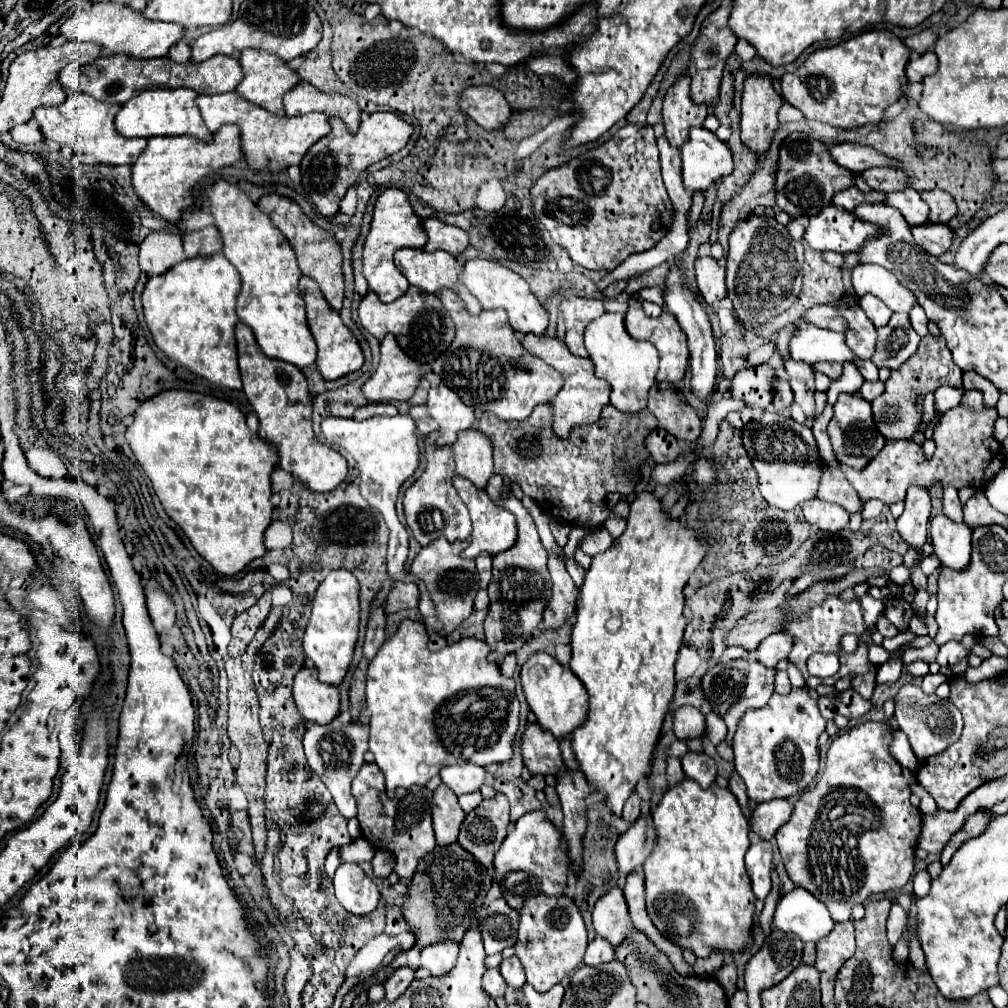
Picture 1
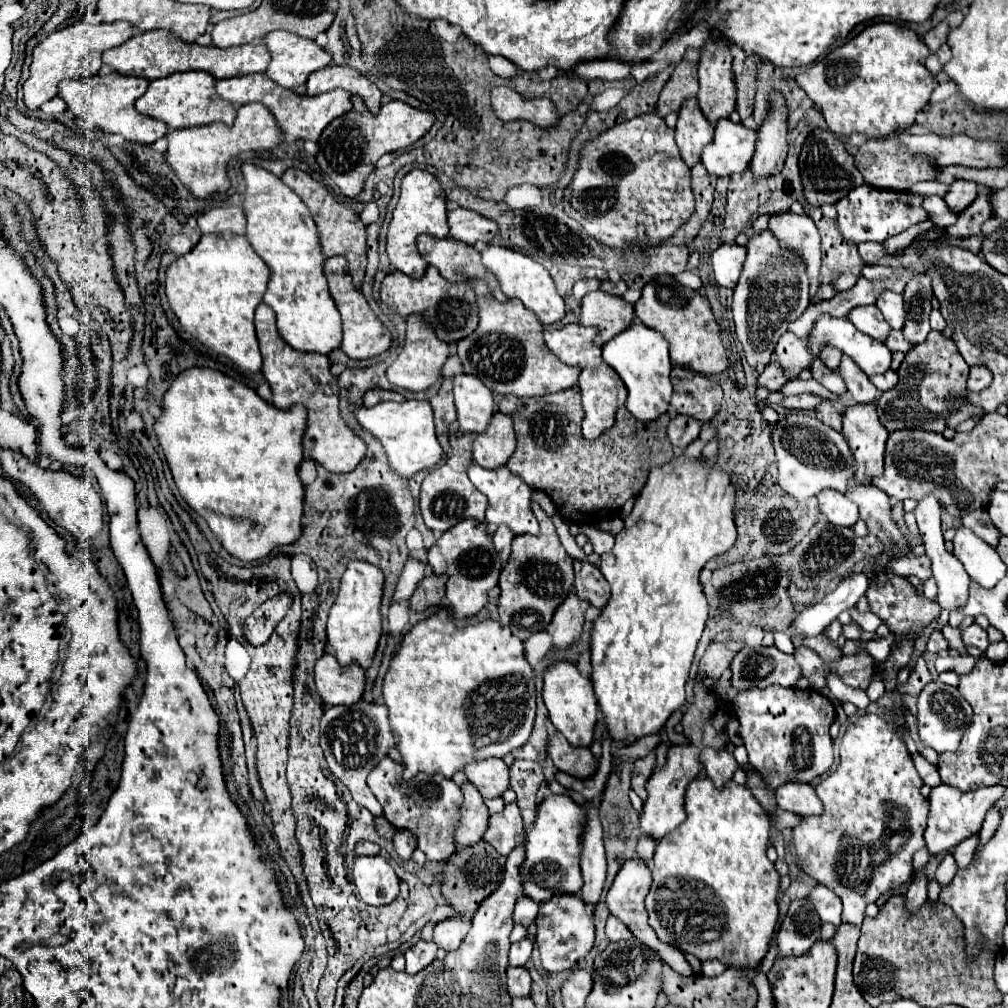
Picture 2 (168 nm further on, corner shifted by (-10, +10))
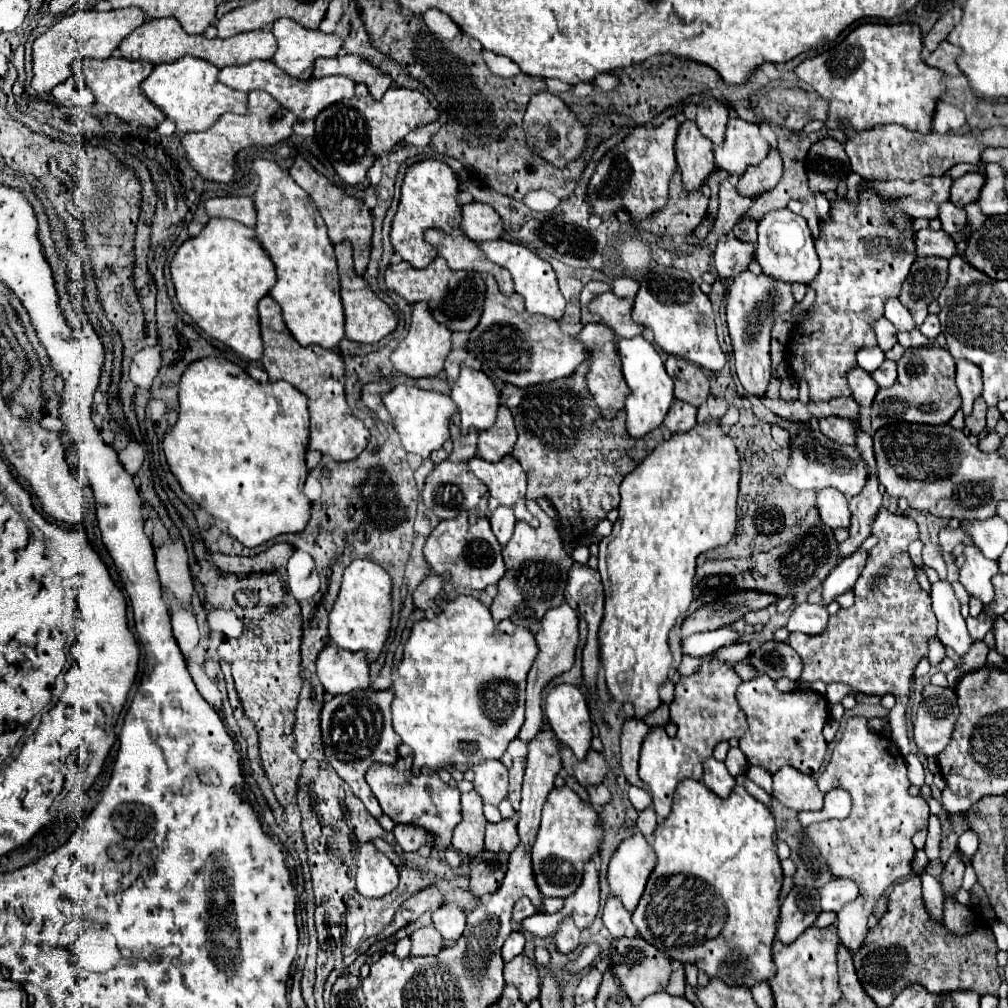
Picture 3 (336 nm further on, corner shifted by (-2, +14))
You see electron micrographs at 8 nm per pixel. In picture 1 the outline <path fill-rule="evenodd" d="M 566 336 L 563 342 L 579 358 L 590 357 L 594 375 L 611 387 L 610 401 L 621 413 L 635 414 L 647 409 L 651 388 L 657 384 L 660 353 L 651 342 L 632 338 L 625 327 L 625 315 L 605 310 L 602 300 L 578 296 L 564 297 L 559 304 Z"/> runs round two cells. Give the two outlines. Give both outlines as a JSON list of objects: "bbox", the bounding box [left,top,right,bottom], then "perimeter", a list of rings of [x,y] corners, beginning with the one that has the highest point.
[{"bbox":[559,297,607,358],"perimeter":[[[564,297],[560,301],[559,309],[566,327],[563,342],[568,350],[579,358],[589,357],[584,345],[584,331],[593,320],[607,313],[603,301],[591,297]]]},{"bbox":[584,312,660,414],"perimeter":[[[611,312],[596,318],[584,331],[584,345],[592,360],[594,375],[611,387],[611,406],[621,413],[635,414],[647,409],[649,393],[657,384],[660,353],[651,342],[632,338],[624,320],[625,315]]]}]

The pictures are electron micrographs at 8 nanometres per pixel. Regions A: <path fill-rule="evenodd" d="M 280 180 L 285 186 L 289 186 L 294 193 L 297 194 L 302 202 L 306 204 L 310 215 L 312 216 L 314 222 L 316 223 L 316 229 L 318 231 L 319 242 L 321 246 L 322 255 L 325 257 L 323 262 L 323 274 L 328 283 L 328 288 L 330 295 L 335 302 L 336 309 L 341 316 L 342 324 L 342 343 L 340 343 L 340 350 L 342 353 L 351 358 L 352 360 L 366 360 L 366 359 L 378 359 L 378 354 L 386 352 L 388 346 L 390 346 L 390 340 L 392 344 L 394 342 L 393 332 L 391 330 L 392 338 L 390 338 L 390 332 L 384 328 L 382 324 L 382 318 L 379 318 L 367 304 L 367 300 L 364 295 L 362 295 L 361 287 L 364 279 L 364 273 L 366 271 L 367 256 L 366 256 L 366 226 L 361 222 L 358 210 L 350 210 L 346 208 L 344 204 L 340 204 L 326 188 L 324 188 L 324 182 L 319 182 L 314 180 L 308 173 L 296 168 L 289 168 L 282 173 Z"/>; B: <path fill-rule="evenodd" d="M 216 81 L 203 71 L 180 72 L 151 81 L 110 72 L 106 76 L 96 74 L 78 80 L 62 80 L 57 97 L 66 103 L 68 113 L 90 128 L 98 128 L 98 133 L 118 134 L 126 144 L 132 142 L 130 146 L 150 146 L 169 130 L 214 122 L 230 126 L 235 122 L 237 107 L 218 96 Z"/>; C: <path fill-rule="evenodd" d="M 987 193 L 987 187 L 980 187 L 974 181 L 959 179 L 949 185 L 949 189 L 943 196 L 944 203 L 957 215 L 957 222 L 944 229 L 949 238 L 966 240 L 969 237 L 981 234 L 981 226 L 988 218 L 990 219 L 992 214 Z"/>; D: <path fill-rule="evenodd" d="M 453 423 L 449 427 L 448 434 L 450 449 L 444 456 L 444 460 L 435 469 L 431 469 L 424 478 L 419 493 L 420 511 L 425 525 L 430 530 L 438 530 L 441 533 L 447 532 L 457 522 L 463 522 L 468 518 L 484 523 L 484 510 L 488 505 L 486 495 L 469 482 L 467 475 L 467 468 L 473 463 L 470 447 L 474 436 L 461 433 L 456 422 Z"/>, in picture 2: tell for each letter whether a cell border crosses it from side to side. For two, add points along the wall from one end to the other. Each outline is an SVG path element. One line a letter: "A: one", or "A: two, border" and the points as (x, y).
A: two, border (325, 258), (331, 255), (340, 255), (346, 261), (347, 271), (352, 284), (360, 290)
B: two, border (149, 81), (145, 91), (134, 102), (134, 108), (139, 113), (161, 120), (168, 130)
C: two, border (980, 187), (973, 202), (962, 209), (957, 215)
D: one

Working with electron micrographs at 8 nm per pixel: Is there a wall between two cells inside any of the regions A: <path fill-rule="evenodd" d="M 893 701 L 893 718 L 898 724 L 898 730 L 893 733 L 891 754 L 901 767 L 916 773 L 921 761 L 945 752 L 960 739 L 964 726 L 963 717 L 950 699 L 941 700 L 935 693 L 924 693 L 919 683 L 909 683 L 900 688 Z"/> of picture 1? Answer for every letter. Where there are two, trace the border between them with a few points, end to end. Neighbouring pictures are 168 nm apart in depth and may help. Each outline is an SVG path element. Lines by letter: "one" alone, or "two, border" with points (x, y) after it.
A: two, border (898, 730), (906, 736), (913, 753), (920, 761)

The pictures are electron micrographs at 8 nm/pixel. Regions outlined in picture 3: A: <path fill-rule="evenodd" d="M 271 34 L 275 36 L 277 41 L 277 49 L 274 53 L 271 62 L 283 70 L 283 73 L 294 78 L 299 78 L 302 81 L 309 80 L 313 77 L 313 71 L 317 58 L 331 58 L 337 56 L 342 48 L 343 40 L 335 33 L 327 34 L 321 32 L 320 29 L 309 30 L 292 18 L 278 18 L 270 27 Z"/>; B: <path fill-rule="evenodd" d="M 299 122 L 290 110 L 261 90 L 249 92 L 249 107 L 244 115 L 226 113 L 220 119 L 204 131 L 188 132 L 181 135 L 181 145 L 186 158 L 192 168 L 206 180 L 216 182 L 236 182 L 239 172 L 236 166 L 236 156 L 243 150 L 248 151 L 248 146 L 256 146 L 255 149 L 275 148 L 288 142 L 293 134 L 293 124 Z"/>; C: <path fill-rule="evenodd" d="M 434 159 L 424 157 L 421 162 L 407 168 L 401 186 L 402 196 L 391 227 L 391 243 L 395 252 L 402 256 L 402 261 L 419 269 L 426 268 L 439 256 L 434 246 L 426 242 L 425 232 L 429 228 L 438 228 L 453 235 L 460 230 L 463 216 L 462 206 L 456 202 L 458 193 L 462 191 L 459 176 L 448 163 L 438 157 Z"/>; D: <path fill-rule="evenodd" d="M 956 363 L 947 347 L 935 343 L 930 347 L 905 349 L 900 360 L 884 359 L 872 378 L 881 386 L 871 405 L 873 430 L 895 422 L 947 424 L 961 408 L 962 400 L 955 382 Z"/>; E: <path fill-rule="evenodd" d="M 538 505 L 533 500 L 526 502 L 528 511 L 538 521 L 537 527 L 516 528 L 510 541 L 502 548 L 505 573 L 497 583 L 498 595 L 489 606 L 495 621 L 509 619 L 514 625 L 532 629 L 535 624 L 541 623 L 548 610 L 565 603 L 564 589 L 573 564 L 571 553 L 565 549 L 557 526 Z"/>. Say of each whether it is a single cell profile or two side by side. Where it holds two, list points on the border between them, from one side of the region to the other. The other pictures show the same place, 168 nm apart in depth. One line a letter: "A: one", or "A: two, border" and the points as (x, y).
A: one
B: one
C: one
D: two, border (897, 362), (894, 383), (887, 387), (880, 387)
E: one

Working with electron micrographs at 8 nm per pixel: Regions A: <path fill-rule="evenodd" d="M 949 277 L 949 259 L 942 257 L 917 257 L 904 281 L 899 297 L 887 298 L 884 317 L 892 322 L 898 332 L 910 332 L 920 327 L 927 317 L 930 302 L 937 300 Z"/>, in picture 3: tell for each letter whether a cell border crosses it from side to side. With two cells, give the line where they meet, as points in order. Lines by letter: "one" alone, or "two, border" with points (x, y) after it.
A: two, border (899, 297), (909, 312), (916, 326)

